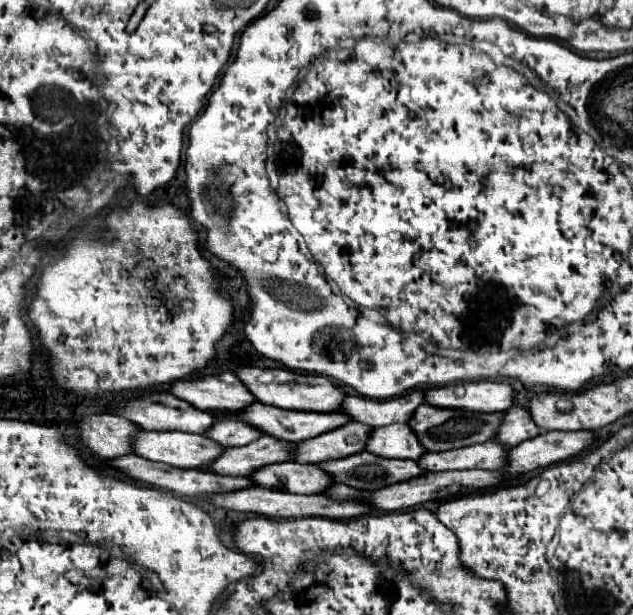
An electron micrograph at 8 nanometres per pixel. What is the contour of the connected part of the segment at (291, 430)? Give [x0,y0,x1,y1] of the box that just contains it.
[236,403,350,441]

